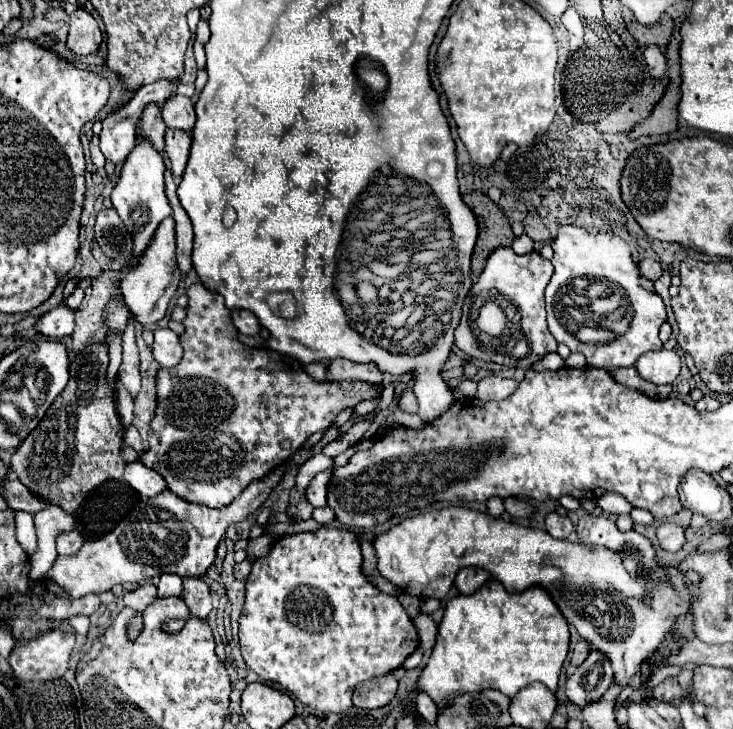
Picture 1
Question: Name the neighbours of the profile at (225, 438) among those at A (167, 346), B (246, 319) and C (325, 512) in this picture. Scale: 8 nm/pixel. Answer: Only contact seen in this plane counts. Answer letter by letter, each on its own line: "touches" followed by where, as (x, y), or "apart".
A: touches (180, 357)
B: touches (234, 323)
C: apart

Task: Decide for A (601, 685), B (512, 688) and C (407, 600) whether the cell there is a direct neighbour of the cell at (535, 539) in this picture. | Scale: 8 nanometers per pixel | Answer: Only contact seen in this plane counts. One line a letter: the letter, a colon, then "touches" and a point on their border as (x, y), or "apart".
A: touches (607, 657)
B: touches (528, 587)
C: touches (411, 594)

